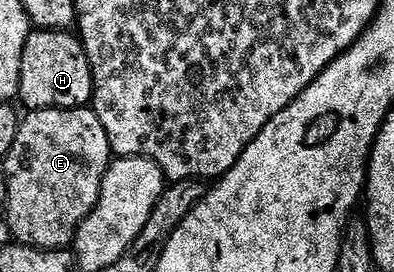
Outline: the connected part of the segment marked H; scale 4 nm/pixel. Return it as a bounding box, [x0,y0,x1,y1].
[18,29,92,112]

